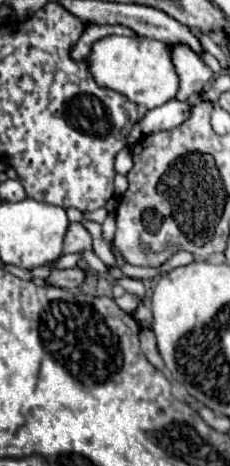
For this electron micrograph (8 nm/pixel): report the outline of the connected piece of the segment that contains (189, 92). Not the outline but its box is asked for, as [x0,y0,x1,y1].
[171,44,213,102]

